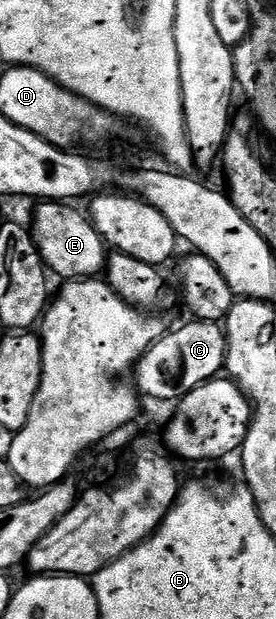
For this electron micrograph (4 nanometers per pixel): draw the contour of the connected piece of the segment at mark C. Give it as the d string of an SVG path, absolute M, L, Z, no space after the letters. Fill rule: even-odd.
M187 319L180 329L164 332L163 336L158 337L145 351L145 355L133 370L133 385L136 390L142 393L144 398L152 397L155 401L178 402L179 398L193 391L198 385L204 385L206 381L214 381L224 372L227 364L227 330L218 321L196 321Z

